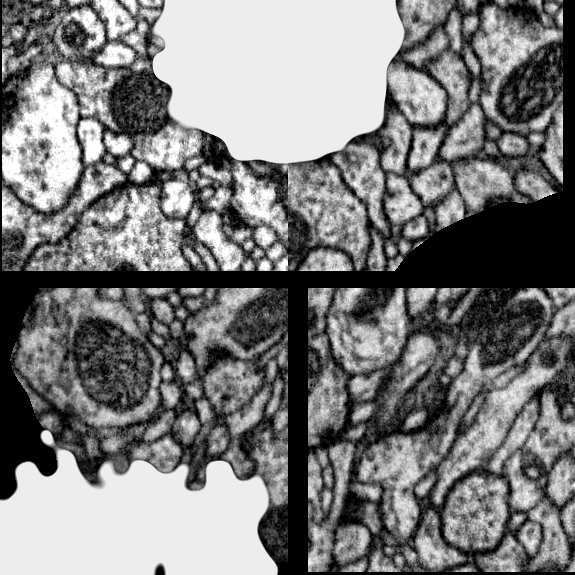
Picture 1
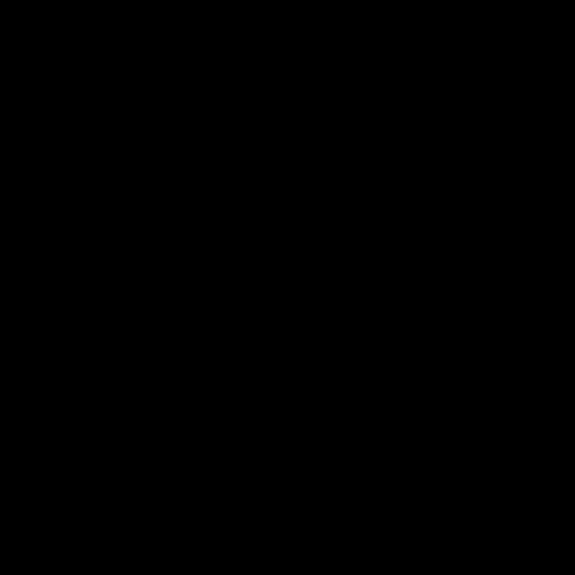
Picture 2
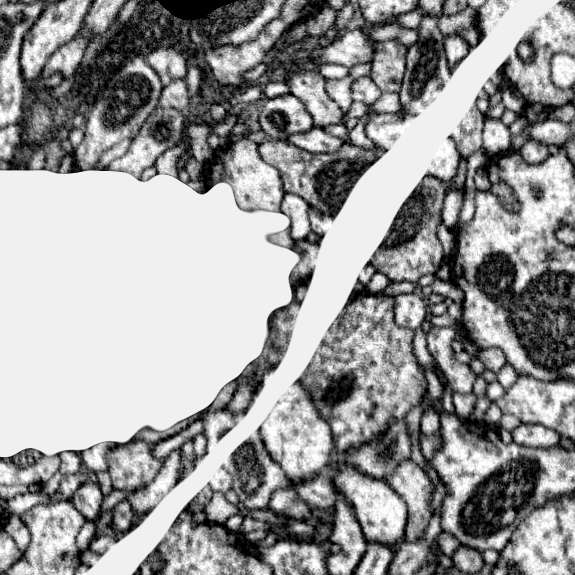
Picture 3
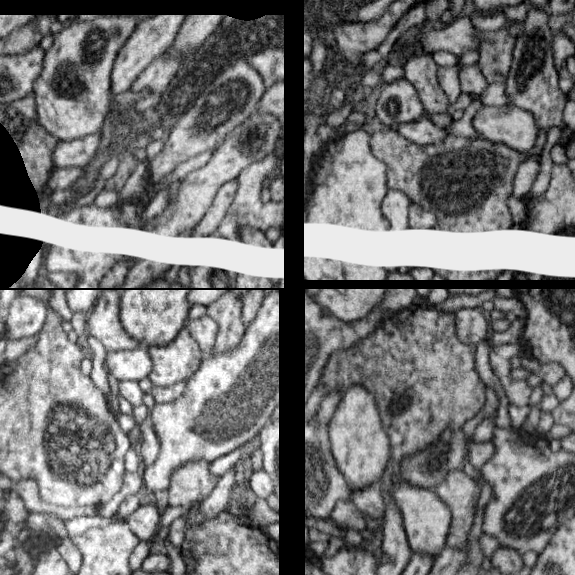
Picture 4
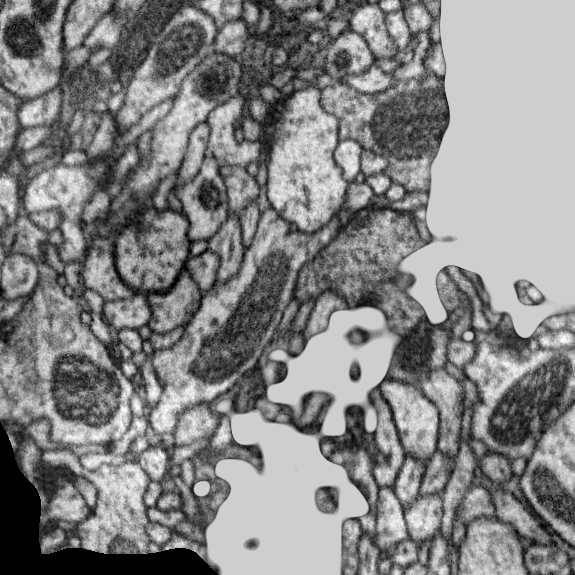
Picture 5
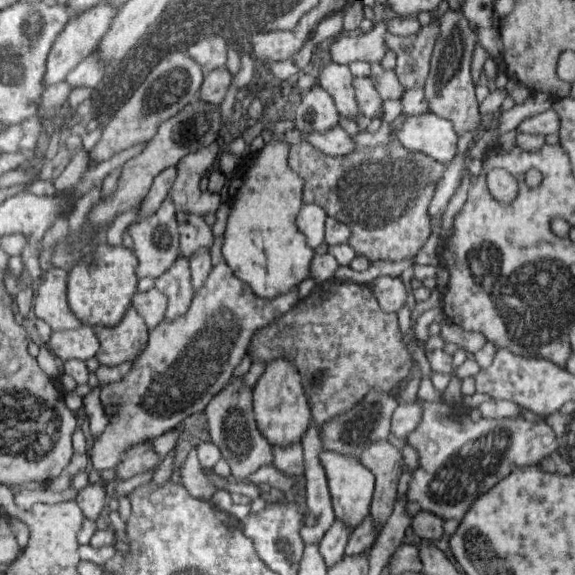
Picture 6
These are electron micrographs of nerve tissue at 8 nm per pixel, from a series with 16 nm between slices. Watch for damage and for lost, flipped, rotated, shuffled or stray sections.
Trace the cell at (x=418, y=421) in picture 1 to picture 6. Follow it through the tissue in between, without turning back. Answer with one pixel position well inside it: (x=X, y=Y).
(x=40, y=187)

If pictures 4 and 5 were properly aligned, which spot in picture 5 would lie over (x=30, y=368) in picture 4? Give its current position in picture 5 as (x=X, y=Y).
(x=30, y=324)

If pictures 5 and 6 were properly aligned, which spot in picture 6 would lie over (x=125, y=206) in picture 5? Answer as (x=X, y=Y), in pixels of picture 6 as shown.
(x=82, y=238)

